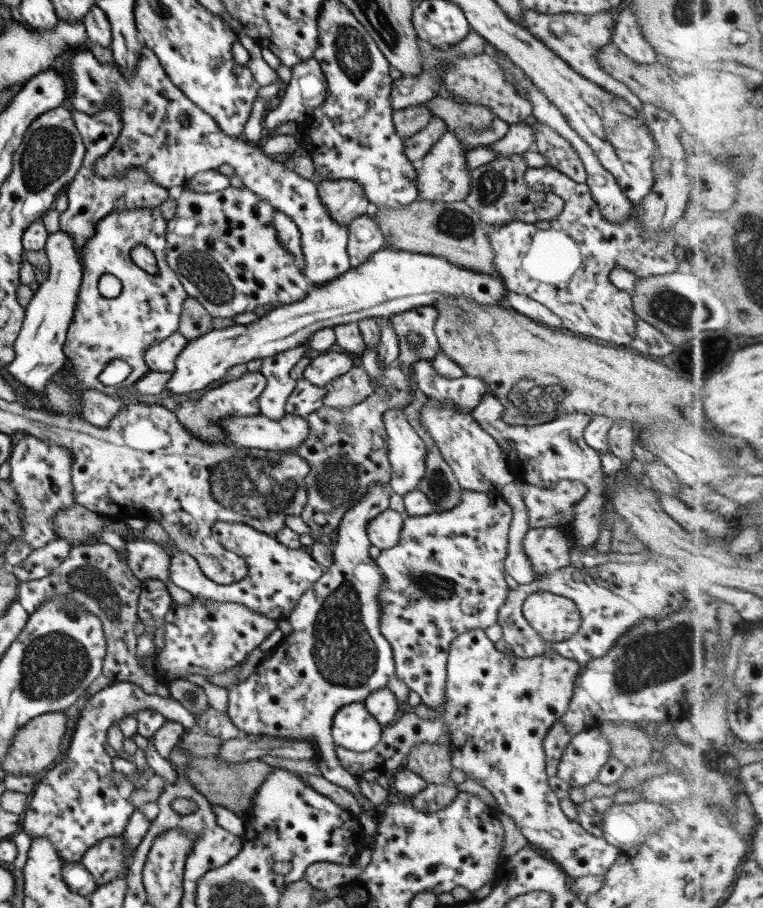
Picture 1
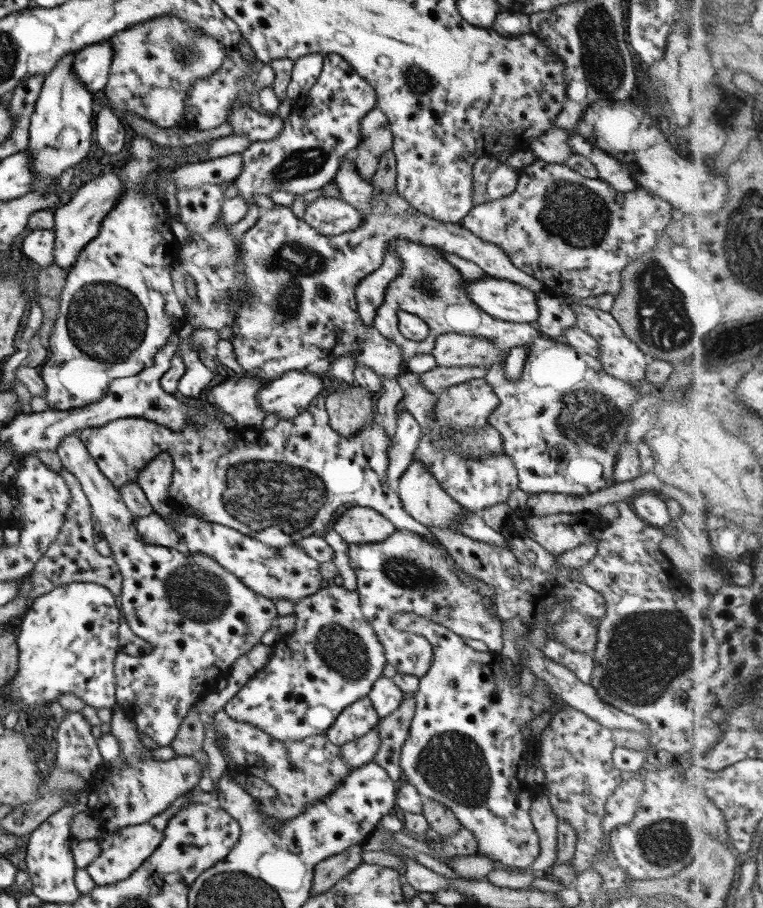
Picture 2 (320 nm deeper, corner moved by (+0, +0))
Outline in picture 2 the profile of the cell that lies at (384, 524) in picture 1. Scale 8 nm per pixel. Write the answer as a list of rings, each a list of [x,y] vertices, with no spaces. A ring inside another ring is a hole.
[[[348,506],[330,525],[348,544],[381,542],[393,534],[394,526],[383,514],[369,507]]]

